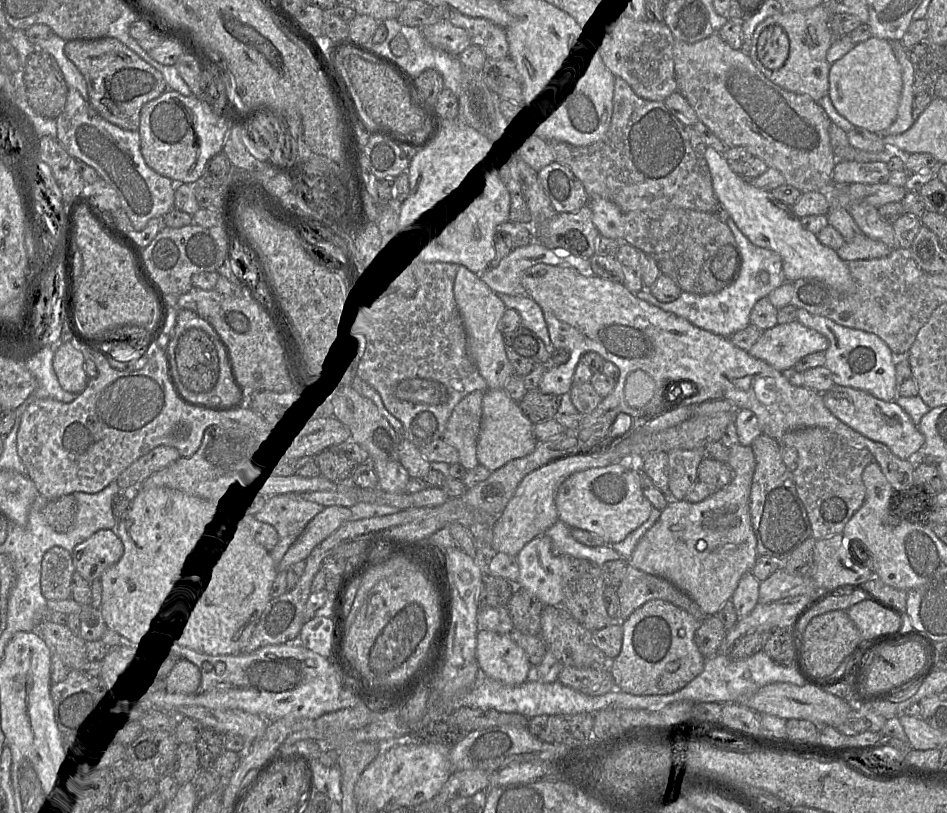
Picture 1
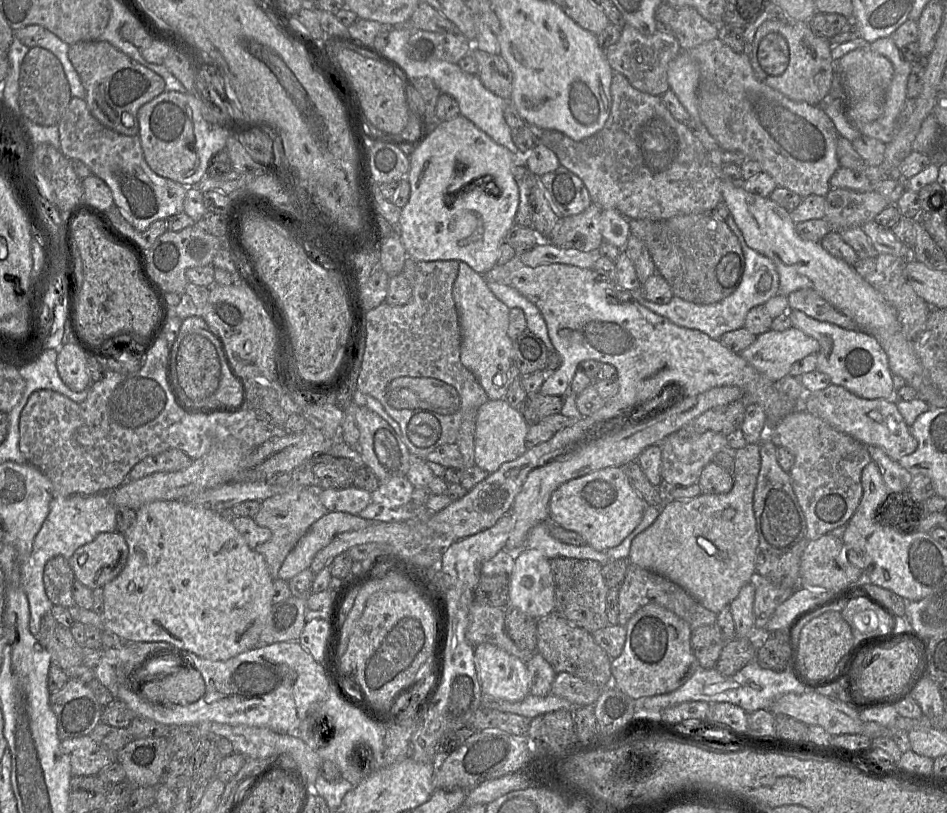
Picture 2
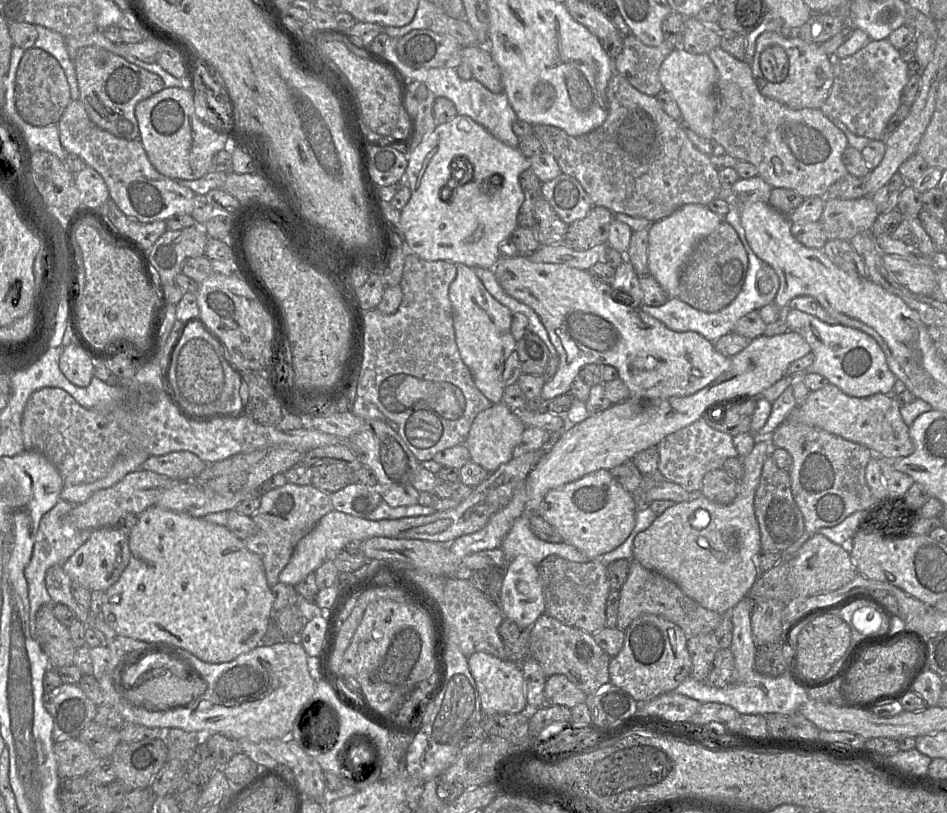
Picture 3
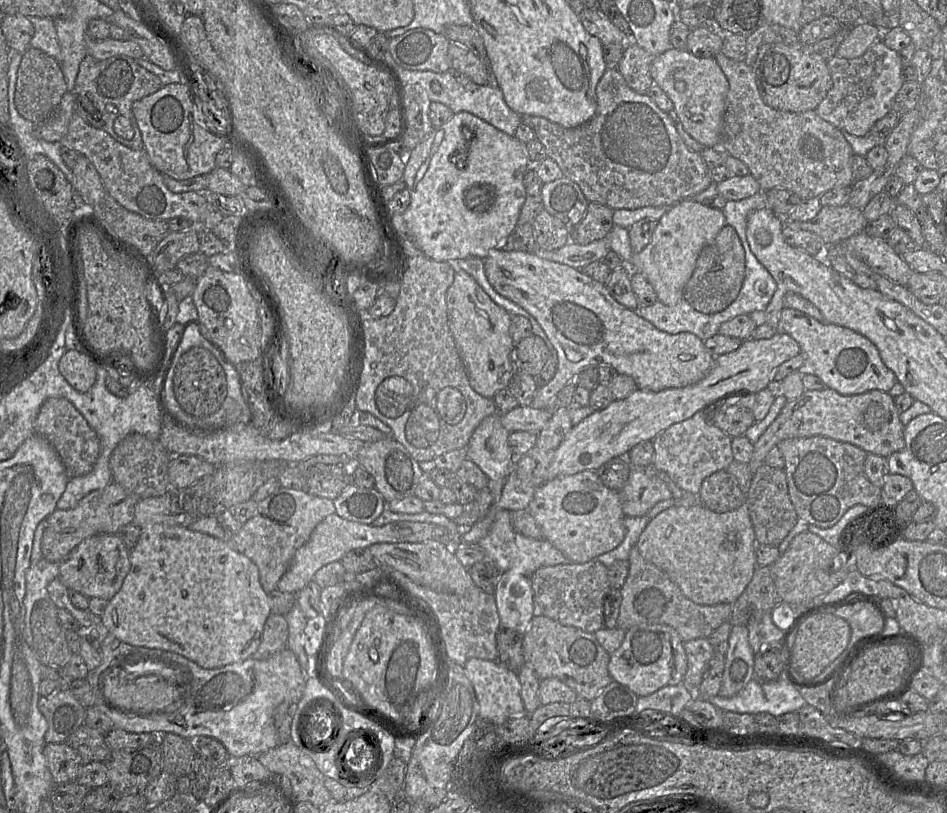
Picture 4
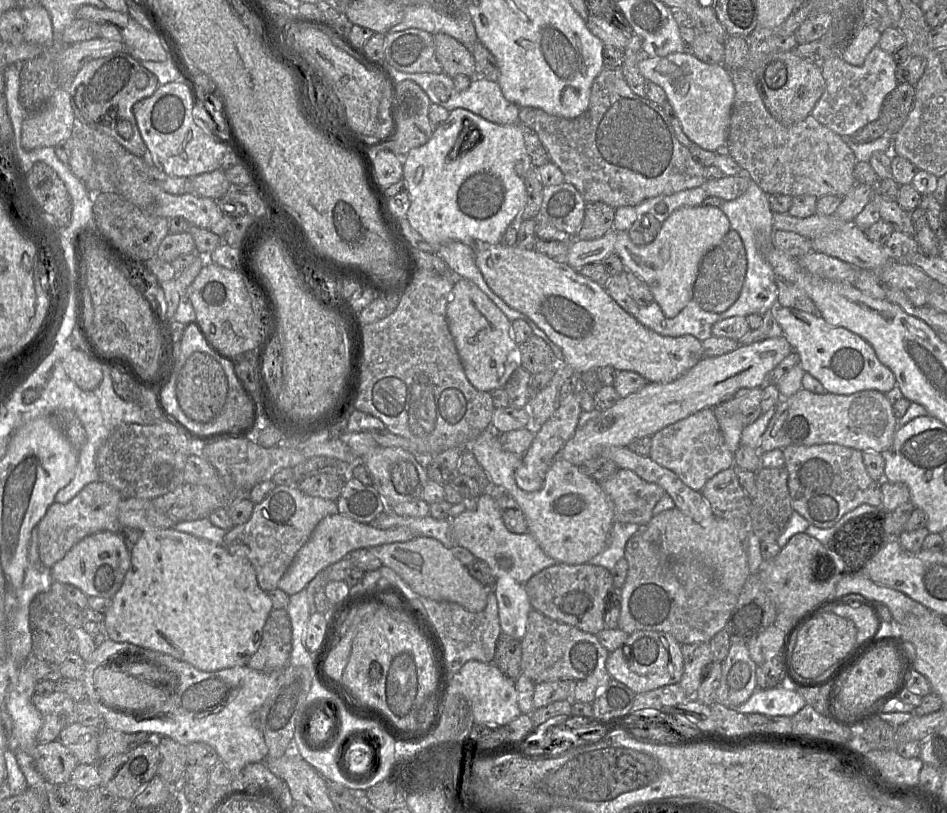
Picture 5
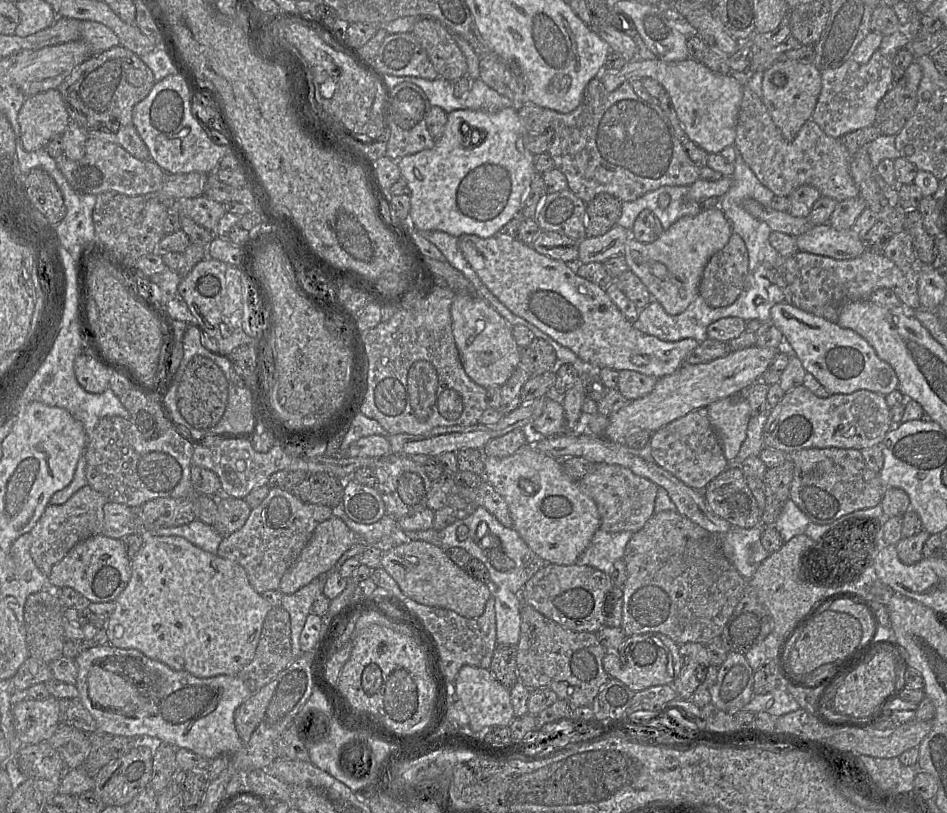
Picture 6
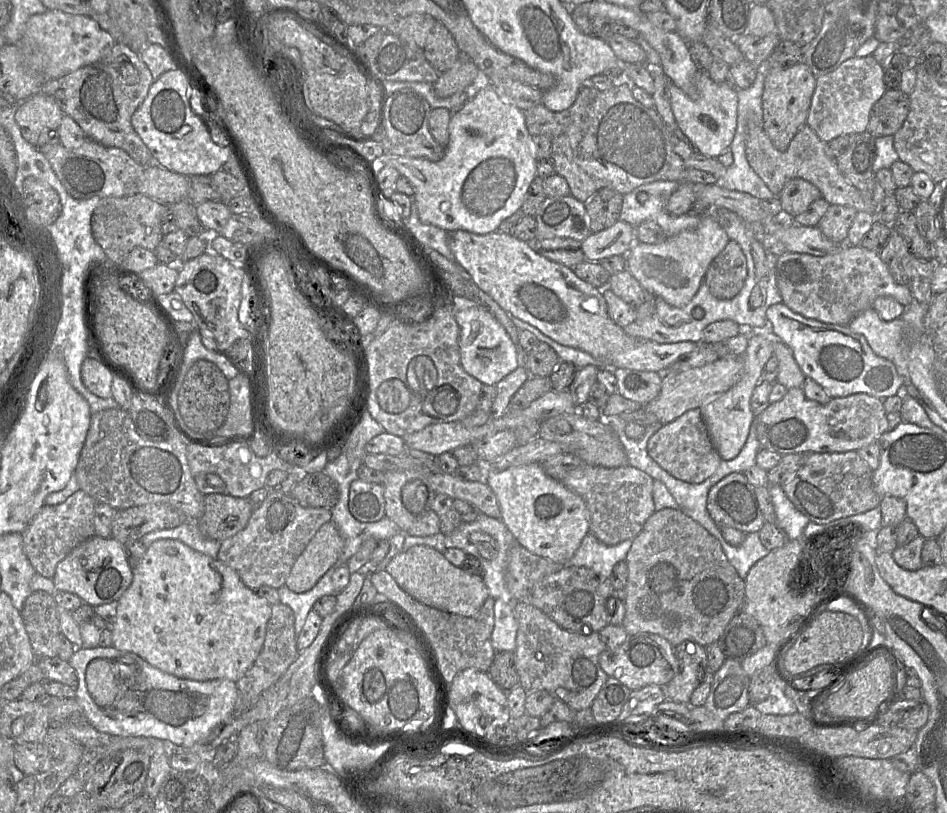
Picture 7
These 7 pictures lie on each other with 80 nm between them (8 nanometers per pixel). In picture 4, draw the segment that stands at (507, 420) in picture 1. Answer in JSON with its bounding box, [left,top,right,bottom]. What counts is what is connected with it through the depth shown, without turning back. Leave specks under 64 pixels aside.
[466,412,516,481]

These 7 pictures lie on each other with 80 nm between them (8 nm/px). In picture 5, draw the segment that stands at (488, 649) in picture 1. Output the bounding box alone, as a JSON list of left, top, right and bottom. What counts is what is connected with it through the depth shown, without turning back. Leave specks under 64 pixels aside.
[458,660,520,726]

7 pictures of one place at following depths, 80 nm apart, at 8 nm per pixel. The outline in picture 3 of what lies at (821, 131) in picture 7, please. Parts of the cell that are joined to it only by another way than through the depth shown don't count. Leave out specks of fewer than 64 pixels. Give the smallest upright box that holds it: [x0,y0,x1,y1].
[820,39,908,141]

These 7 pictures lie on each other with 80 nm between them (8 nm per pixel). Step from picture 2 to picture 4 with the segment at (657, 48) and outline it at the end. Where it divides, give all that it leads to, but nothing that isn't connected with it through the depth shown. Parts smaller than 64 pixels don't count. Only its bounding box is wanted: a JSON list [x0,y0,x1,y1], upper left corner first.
[616,44,656,94]

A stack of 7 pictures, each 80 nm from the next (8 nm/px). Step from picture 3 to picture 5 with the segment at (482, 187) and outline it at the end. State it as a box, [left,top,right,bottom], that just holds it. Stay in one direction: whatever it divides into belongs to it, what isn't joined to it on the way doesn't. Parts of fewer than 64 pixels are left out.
[403,108,532,252]

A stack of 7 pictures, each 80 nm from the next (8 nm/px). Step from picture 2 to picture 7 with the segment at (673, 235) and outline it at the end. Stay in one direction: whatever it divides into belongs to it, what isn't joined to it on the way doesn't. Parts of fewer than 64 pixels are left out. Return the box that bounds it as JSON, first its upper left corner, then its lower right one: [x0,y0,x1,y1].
[704,240,747,300]

